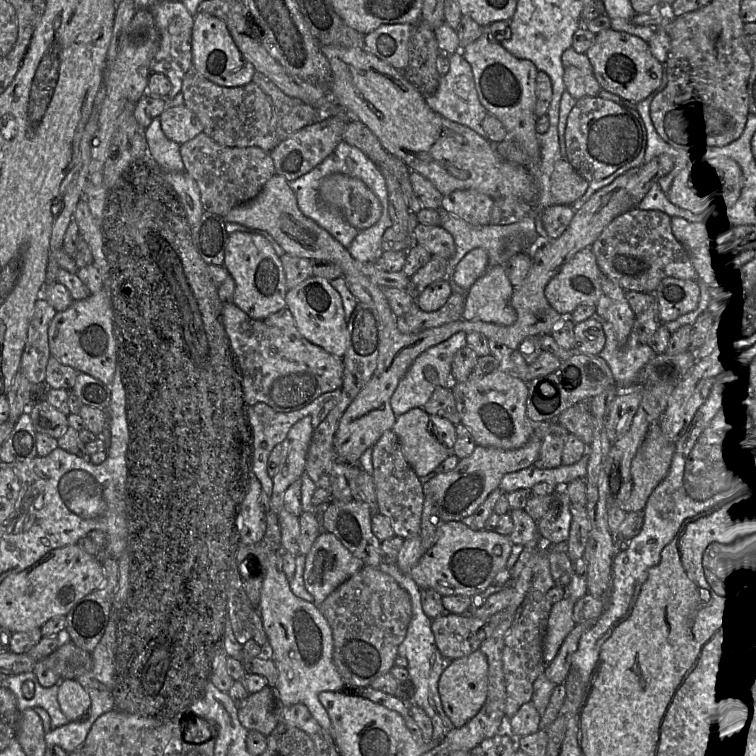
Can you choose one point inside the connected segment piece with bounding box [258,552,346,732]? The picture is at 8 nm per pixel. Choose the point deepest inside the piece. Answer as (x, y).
(301, 639)

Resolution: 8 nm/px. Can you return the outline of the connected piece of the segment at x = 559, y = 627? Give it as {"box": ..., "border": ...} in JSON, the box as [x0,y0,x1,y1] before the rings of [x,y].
{"box":[543,596,576,665],"border":[[[565,596],[552,605],[543,640],[543,660],[546,665],[554,659],[564,639],[576,625],[573,619],[575,602]]]}

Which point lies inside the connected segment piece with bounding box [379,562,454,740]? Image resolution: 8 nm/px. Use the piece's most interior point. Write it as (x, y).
(426, 664)

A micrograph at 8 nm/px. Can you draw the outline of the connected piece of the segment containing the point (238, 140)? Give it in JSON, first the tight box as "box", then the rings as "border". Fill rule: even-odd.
{"box":[181,66,278,152],"border":[[[191,66],[183,78],[181,93],[184,105],[197,115],[203,132],[216,143],[226,147],[256,146],[269,152],[278,145],[275,107],[270,97],[254,82],[223,87],[211,82]]]}

